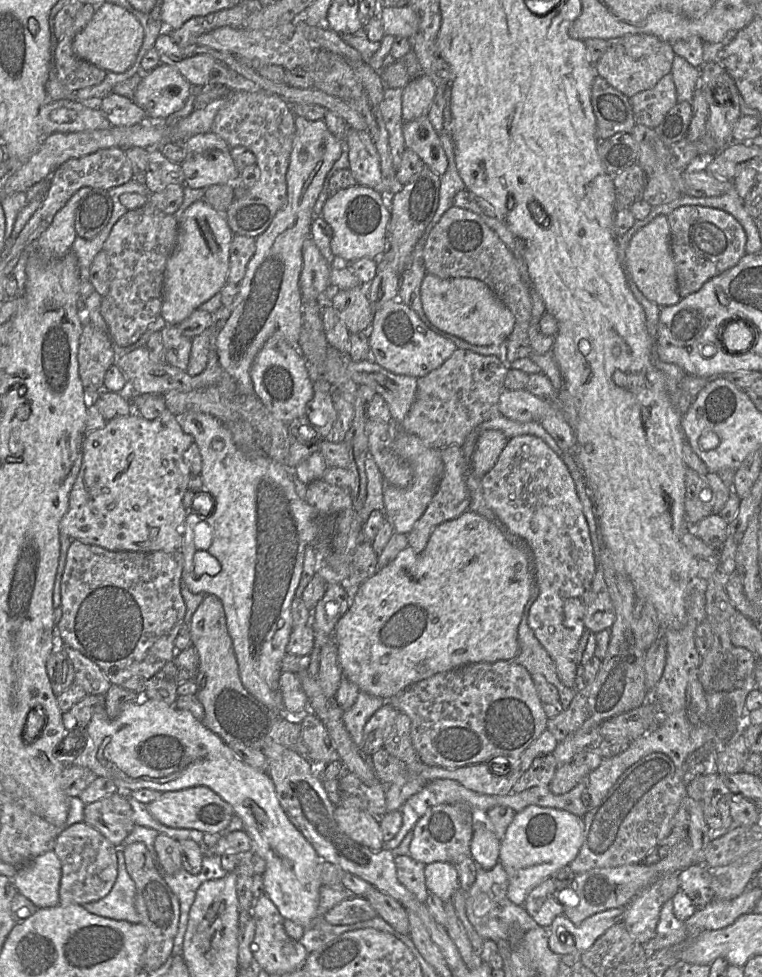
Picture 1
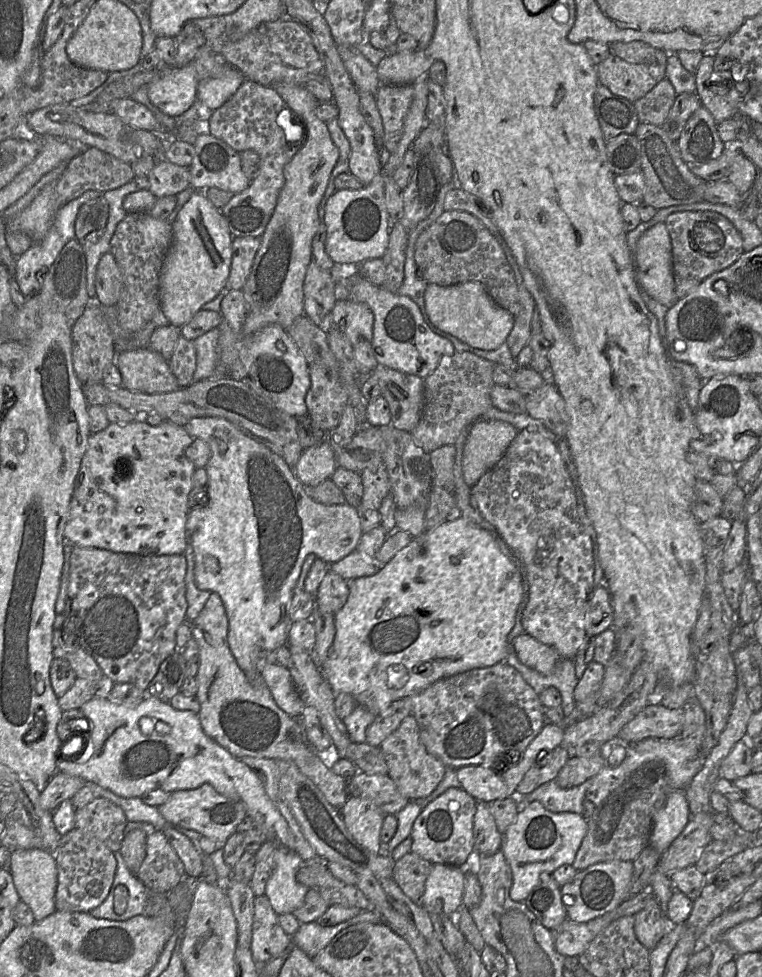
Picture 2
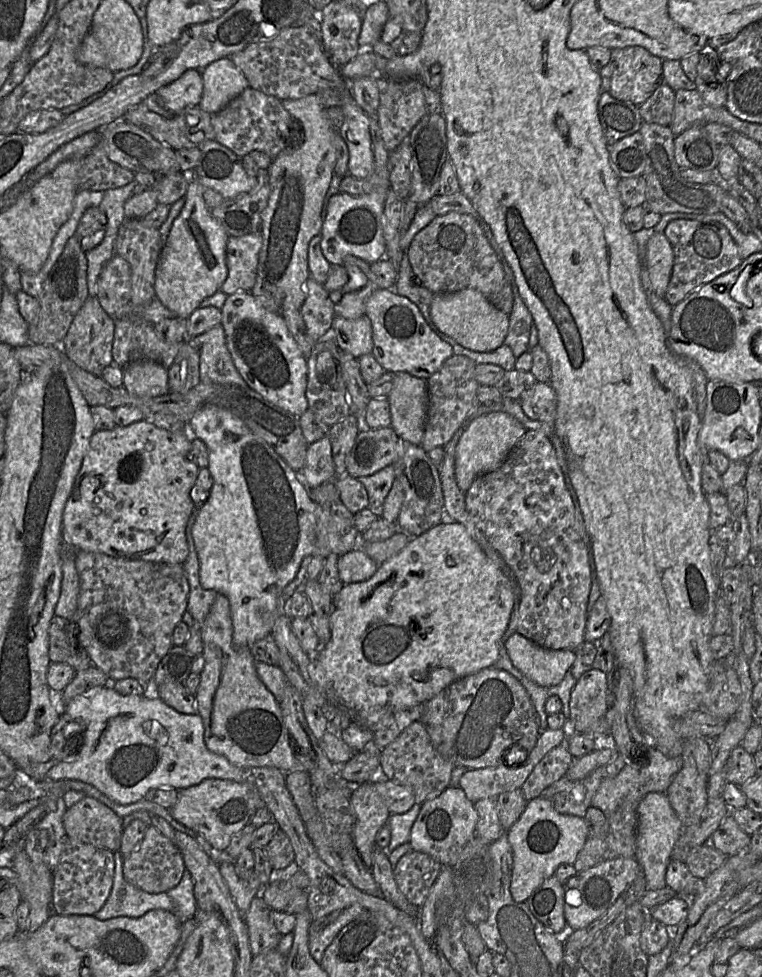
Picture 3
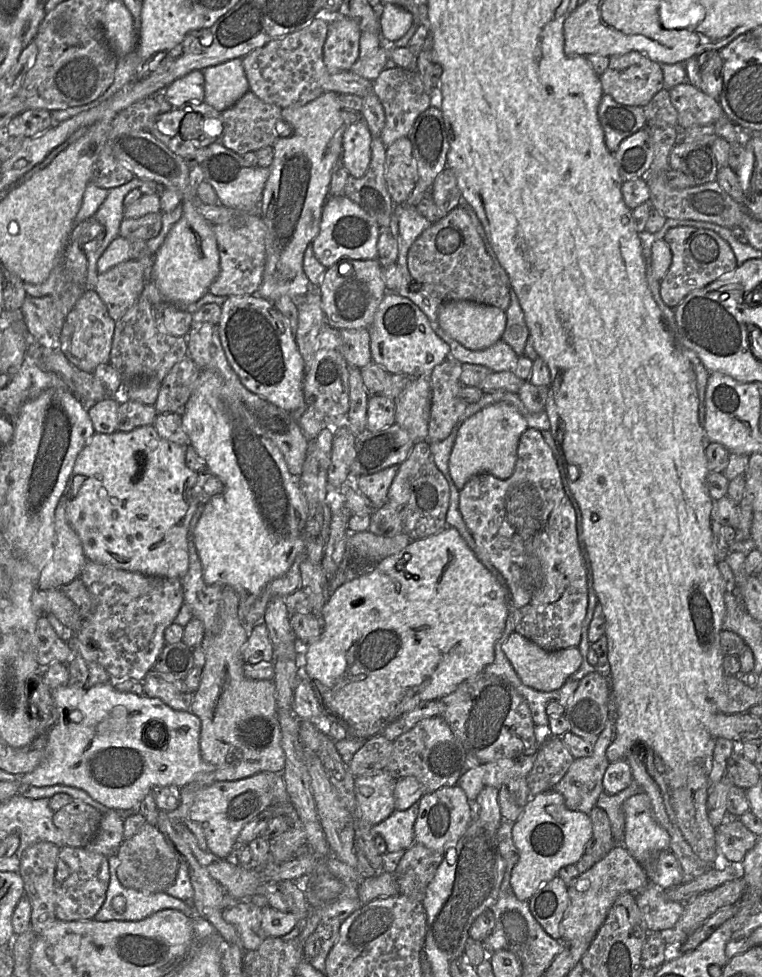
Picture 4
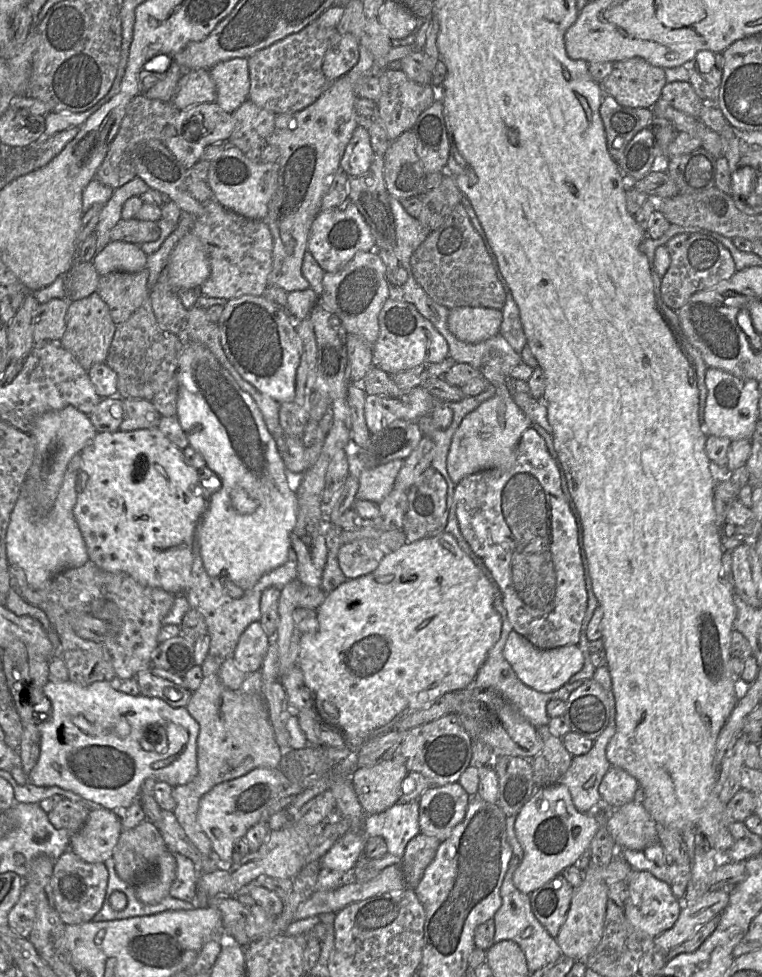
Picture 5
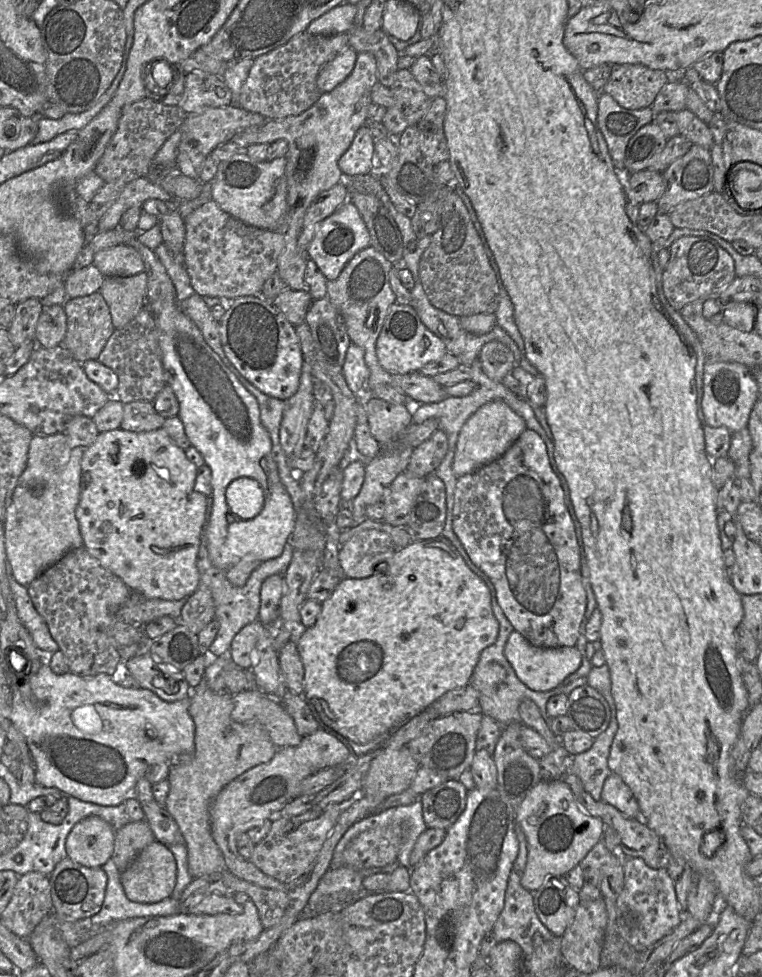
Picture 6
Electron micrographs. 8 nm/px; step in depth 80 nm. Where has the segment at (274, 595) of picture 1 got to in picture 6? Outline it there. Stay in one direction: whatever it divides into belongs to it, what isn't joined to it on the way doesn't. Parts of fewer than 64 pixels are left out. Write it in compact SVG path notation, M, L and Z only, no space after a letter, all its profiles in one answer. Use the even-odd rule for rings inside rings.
M179 303L163 308L154 316L159 330L159 346L167 384L172 387L179 402L178 417L183 423L191 446L202 455L205 464L211 470L212 495L209 497L210 514L205 526L205 536L212 564L218 569L228 571L245 557L254 557L262 562L279 557L294 529L296 511L289 493L281 482L277 463L272 456L271 439L261 423L255 397L246 390L210 348L198 327L183 313ZM242 477L255 480L264 494L262 510L250 520L235 517L226 502L228 485Z

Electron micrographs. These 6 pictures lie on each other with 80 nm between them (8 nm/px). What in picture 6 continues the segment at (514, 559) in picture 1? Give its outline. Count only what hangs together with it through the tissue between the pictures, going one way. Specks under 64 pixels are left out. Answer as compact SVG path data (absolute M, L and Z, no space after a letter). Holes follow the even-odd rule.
M440 534L436 538L414 541L398 548L384 566L373 575L363 579L345 578L340 581L332 596L321 604L321 613L316 623L305 628L299 636L296 646L304 668L303 697L316 719L319 730L323 730L341 741L349 750L352 759L369 760L383 749L389 739L413 717L429 707L445 693L466 686L481 652L492 645L499 633L499 622L491 604L491 594L483 582L466 564L450 540Z

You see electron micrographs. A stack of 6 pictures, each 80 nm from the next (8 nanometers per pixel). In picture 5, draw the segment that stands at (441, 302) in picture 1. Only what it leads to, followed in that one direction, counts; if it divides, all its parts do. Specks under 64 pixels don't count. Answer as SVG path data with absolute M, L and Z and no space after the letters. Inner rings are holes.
M457 307L449 309L449 331L466 343L479 343L500 332L502 312L485 307Z

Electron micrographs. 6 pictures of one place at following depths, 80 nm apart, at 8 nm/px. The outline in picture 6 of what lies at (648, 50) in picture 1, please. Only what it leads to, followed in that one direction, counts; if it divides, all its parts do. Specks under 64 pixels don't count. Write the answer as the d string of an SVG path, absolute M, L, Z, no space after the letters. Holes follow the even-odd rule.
M615 64L602 92L610 95L621 107L637 110L651 107L667 82L663 70L641 64Z

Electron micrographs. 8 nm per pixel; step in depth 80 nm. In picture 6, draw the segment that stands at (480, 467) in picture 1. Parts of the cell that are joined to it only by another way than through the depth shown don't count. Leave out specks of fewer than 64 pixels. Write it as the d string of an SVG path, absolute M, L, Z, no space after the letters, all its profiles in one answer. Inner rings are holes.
M486 343L479 354L483 372L494 382L501 383L506 374L515 367L515 359L510 349L503 343ZM495 400L481 406L462 426L452 463L454 475L459 478L470 474L503 456L527 429L524 419L505 402Z

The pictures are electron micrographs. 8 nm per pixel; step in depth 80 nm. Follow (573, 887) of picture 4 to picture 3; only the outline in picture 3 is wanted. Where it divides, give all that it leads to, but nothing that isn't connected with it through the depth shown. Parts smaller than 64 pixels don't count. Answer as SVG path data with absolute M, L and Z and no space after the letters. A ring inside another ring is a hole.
M618 857L600 862L570 877L564 884L564 916L567 930L583 929L604 915L641 872L640 864L634 857Z

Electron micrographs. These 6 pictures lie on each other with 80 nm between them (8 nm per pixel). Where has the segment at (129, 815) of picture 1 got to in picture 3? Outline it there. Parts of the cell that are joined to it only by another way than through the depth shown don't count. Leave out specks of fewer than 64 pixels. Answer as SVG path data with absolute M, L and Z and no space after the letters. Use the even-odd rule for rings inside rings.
M85 796L63 815L66 837L117 852L123 833L123 818L95 798Z

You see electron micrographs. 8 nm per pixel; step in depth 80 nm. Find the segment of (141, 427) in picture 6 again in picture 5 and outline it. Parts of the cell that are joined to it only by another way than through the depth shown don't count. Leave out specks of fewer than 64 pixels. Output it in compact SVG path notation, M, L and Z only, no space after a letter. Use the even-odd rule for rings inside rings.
M123 399L123 418L120 431L157 428L161 414L152 401L146 399Z

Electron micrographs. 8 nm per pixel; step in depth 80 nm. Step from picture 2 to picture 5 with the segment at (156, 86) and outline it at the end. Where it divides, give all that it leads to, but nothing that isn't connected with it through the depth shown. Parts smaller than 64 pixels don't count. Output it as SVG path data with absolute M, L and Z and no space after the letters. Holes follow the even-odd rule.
M195 69L186 71L180 78L172 103L184 110L200 103L214 103L216 99L216 85L209 69Z

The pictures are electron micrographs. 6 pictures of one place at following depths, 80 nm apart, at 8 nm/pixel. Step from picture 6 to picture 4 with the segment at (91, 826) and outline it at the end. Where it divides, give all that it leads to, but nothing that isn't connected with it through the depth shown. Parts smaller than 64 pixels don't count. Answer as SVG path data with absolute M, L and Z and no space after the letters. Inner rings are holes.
M114 809L107 810L102 813L96 834L84 848L104 856L114 855L124 840L123 828L121 813Z

